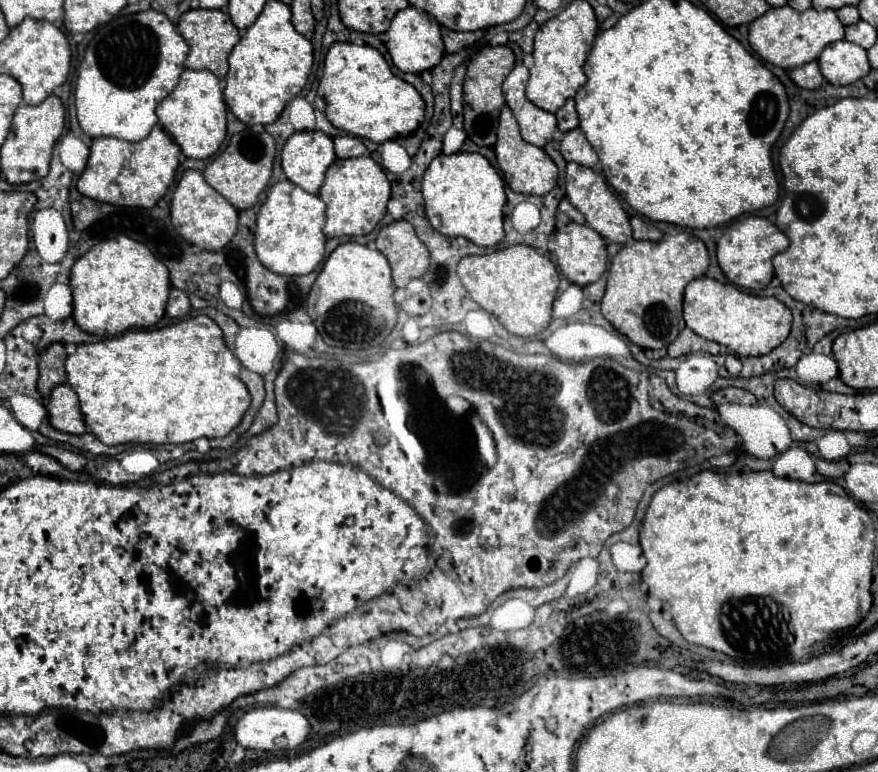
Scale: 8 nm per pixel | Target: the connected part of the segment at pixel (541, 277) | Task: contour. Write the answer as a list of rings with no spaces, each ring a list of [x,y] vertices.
[[[512,245],[488,255],[470,255],[458,263],[458,275],[470,297],[492,313],[512,335],[532,337],[552,321],[552,301],[558,291],[558,271],[554,263],[528,245]]]

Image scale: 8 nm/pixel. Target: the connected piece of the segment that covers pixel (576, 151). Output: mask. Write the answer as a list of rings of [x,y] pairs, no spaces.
[[[572,129],[572,131],[564,133],[564,137],[560,141],[560,153],[566,161],[574,161],[584,167],[594,167],[598,161],[596,151],[586,141],[586,137],[580,129]]]

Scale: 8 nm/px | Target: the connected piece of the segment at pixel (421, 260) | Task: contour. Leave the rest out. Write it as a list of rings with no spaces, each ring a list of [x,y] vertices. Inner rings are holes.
[[[404,219],[382,227],[374,245],[388,259],[396,287],[404,287],[410,279],[422,277],[428,269],[430,253],[416,237],[414,227]]]

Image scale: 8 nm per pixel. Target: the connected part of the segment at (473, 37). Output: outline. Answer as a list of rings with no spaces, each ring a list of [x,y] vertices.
[[[442,27],[442,39],[448,53],[456,53],[482,37],[482,31],[452,31]]]

